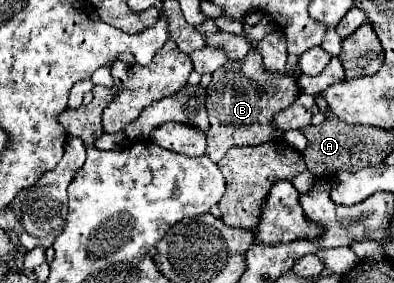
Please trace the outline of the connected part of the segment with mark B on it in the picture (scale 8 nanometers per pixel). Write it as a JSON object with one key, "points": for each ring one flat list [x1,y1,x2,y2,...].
{"points":[[252,47,248,55,240,61,226,61,214,75,208,85,206,111,210,119,208,131,208,147,206,155,218,163,222,155,236,145,260,145,266,141,280,139,282,135,274,131,272,117,284,109,288,109,300,89,294,79,286,75,272,75,262,67,262,55]]}

